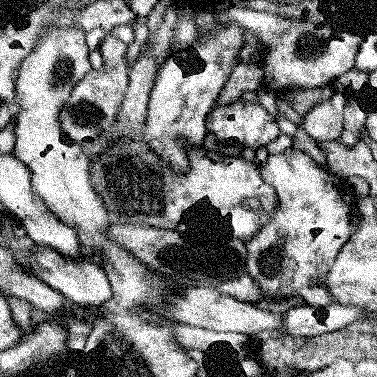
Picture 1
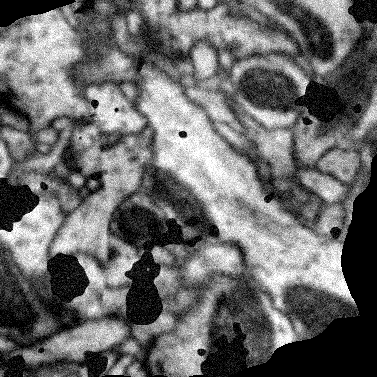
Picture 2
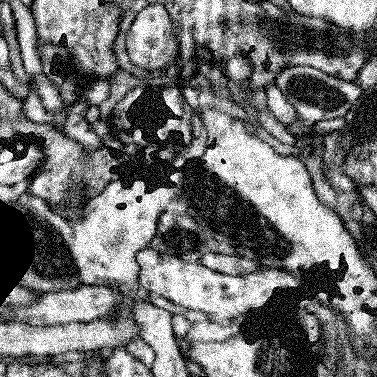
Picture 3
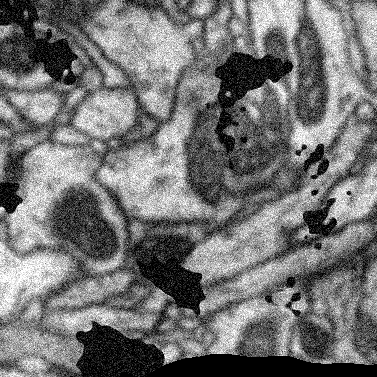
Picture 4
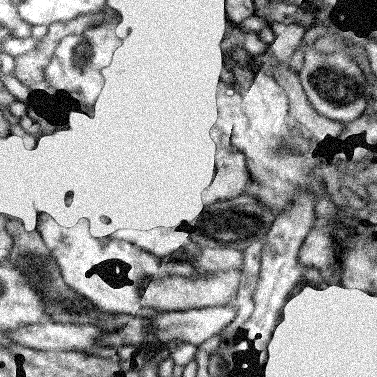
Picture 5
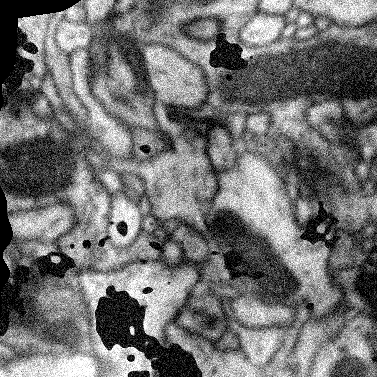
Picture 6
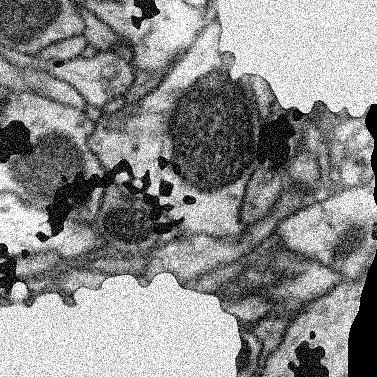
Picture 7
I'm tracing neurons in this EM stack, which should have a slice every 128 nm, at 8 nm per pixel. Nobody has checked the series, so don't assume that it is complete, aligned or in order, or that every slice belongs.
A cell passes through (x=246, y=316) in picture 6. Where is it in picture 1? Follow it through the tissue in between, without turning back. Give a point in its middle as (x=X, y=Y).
(x=244, y=290)

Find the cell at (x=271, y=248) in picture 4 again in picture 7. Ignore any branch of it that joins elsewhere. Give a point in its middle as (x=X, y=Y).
(x=180, y=261)

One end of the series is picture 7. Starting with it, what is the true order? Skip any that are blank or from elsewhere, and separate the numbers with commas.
7, 4, 1, 5, 2, 3, 6

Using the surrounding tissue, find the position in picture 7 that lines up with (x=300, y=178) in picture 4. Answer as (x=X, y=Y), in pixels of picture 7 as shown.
(x=259, y=204)

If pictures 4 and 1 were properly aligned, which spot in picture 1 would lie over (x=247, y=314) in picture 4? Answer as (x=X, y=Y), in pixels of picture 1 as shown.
(x=139, y=358)

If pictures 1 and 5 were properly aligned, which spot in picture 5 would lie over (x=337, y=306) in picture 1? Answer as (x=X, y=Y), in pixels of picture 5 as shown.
(x=64, y=332)

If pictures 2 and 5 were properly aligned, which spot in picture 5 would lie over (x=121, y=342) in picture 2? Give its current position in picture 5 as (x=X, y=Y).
(x=191, y=337)

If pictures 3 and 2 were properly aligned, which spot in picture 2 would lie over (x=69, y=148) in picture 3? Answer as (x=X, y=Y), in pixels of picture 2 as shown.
(x=30, y=167)

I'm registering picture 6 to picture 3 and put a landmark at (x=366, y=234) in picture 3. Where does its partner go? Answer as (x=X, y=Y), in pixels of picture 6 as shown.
(x=364, y=282)

